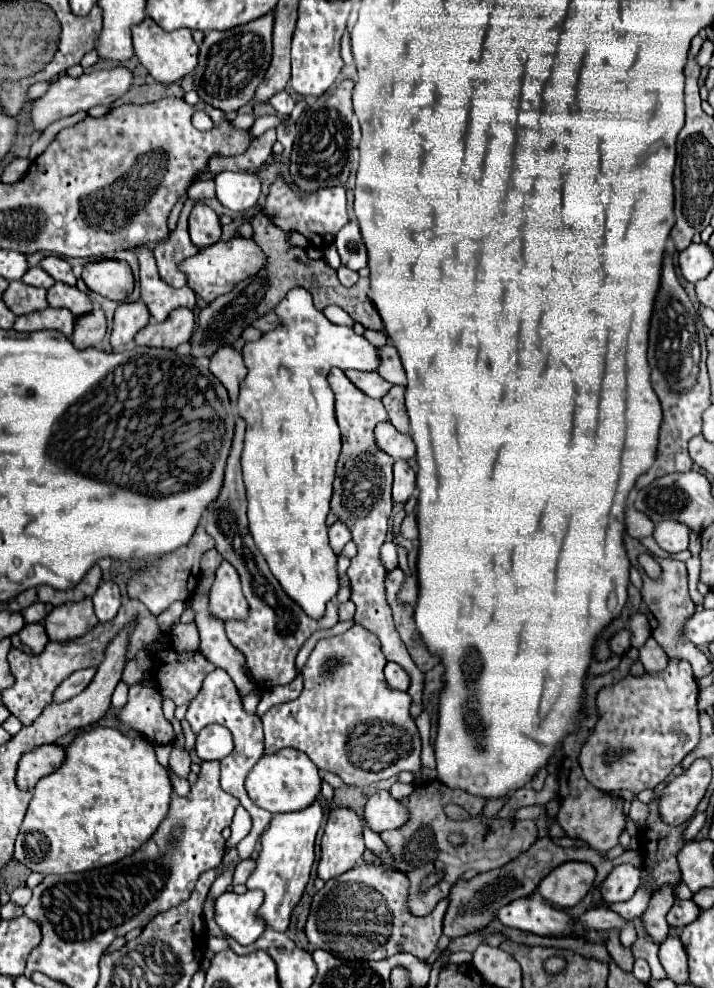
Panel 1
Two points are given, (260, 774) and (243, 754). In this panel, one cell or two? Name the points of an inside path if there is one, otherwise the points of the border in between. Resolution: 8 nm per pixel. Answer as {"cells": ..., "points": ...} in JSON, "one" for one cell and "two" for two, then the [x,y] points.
{"cells":"two","points":[[265,753],[250,770],[244,786],[248,796],[260,808],[271,812],[273,815]]}

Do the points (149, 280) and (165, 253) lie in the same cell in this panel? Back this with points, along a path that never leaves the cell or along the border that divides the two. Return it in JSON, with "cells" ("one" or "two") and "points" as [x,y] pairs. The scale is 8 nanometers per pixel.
{"cells":"two","points":[[153,250],[160,278],[162,278],[162,280],[166,282],[166,284],[169,284],[170,286],[173,286],[177,289],[183,288],[187,285]]}

